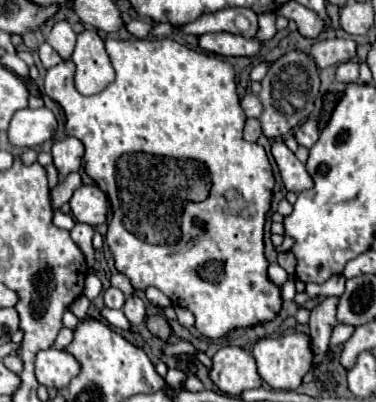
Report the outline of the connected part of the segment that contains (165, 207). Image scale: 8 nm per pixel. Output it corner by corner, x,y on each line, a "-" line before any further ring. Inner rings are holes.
106,38
104,44
116,70
116,80
104,92
94,96
80,94
74,88
76,66
72,60
48,68
44,88
66,114
66,134
84,144
84,168
88,176
112,202
114,218
108,226
106,242
112,250
116,270
130,278
134,290
156,286
174,304
188,308
196,316
196,330
206,338
222,338
228,330
274,320
282,310
282,296
280,288
268,278
268,260
264,256
264,222
272,202
274,176
264,148
242,138
246,116
236,94
234,68
220,58
194,52
176,40
-
172,158
194,158
198,162
172,162

